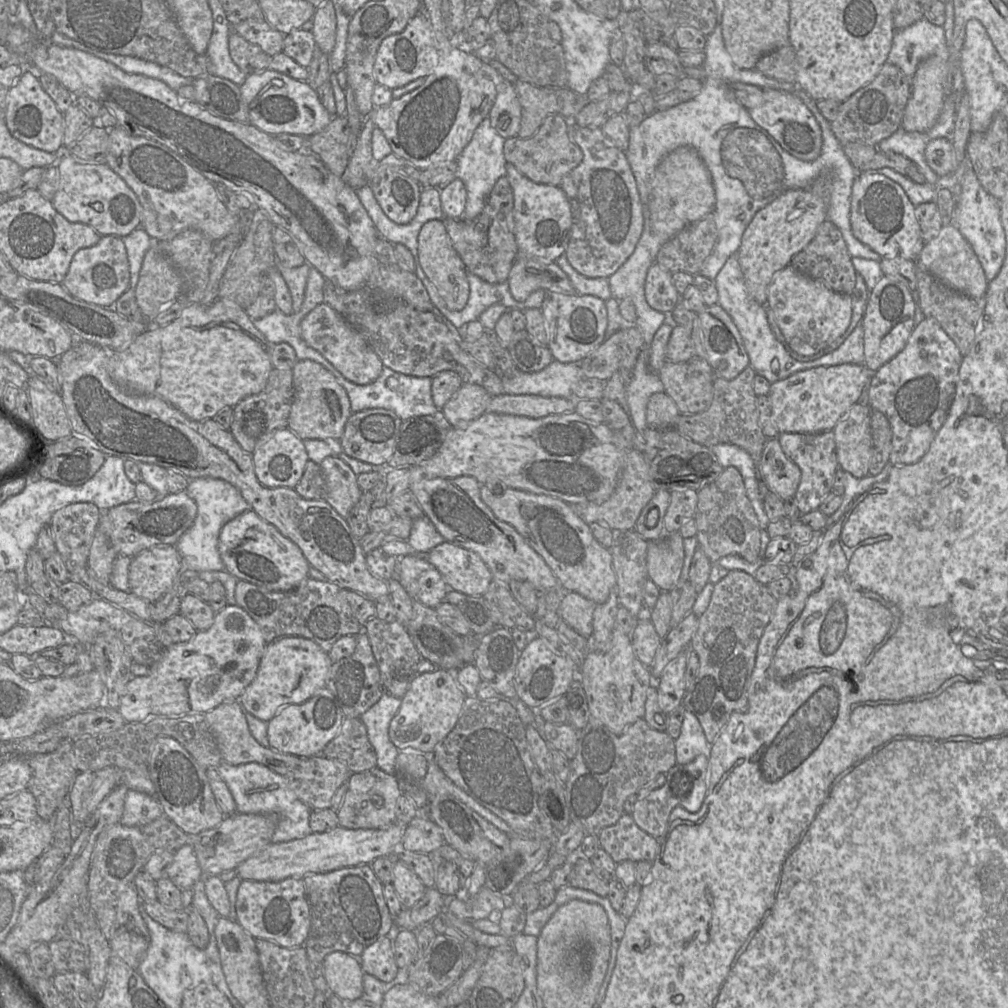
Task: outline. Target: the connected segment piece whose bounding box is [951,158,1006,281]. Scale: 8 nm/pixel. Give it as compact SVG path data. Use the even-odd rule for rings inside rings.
M967 158L964 159L960 185L961 192L955 199L951 225L954 225L972 246L986 278L991 281L999 273L1006 253L1006 237L1001 223L999 200L981 186Z

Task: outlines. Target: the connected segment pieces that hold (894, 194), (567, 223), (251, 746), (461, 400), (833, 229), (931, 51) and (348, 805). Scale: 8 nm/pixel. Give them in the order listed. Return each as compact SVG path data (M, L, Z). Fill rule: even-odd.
M858 172L851 191L850 223L854 237L882 258L900 257L916 261L925 243L915 216L915 206L900 185L878 172Z
M506 164L506 175L514 198L514 235L518 252L540 263L555 263L564 255L572 223L569 201L558 186L535 183L512 164Z
M238 701L222 703L202 715L216 741L223 763L229 763L231 765L256 763L284 777L287 777L300 764L302 758L288 754L280 754L270 747L264 747L257 742L248 728L246 712Z
M463 384L440 410L453 428L467 426L484 413L491 395L476 384Z
M828 219L817 229L810 243L791 259L790 266L813 280L823 283L829 289L842 294L852 294L856 285L857 272L840 230Z
M922 19L909 27L895 31L887 62L897 66L912 80L920 62L936 55L938 51L947 51L945 31L943 27Z
M373 768L366 772L352 773L345 783L343 800L336 810L339 826L347 829L382 829L396 820L396 804L402 796L396 775Z

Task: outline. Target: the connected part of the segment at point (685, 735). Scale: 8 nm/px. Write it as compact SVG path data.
M690 712L683 714L681 731L675 739L676 761L687 764L700 755L709 756L711 743L708 742L698 719Z

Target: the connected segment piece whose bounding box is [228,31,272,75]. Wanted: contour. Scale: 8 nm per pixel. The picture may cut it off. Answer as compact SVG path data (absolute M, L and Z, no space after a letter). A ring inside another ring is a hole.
M233 31L229 36L228 46L231 59L247 75L269 69L272 56Z

